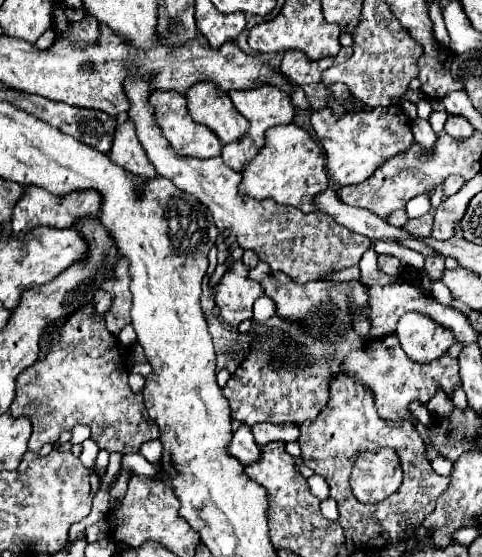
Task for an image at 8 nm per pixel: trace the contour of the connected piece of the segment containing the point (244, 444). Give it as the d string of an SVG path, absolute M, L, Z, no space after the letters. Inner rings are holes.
M241 424L237 430L233 430L233 440L229 442L229 454L241 464L251 464L261 458L261 448L255 444L251 428Z

